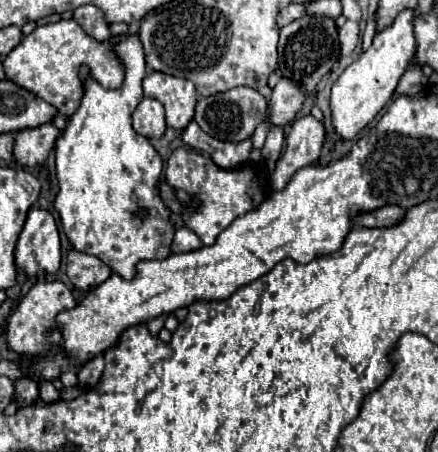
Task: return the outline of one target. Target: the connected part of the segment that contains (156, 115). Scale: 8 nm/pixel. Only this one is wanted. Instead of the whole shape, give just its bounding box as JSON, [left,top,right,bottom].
[133,96,165,138]

